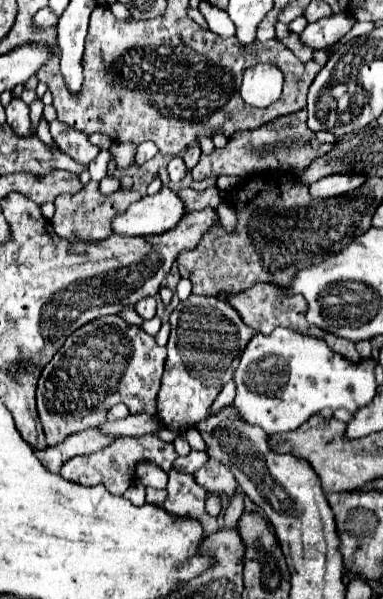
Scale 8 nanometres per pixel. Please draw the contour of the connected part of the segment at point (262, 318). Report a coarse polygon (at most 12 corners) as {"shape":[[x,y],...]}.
{"shape":[[272,283],[218,295],[262,335],[276,327],[318,337],[348,361],[360,355],[352,341],[306,321],[302,295],[280,297]]}

